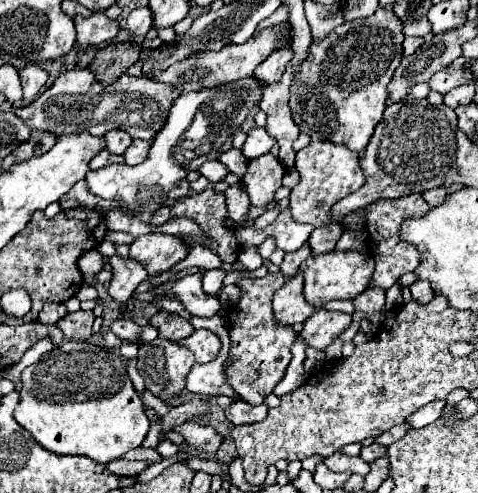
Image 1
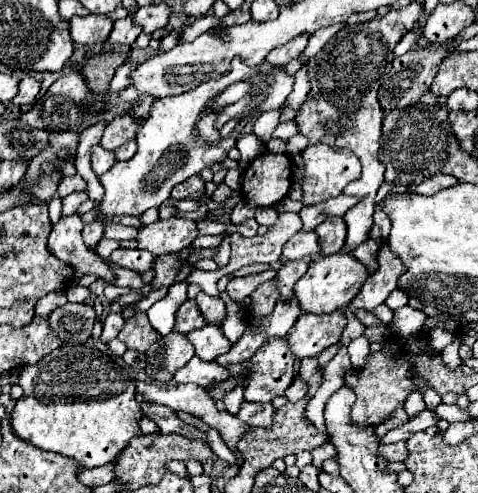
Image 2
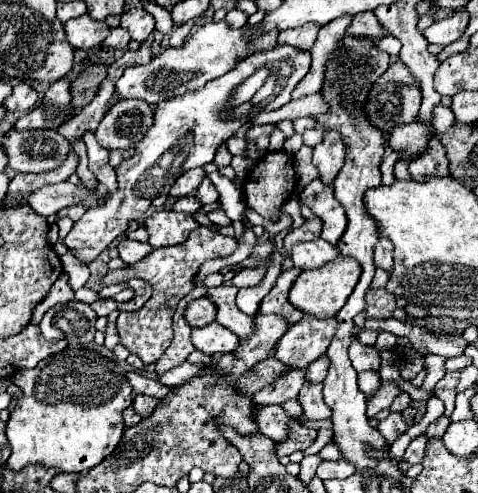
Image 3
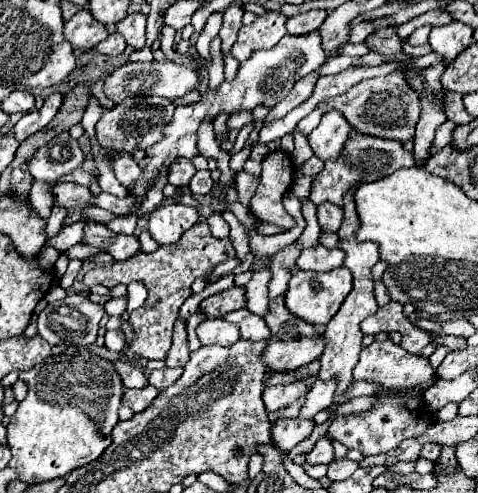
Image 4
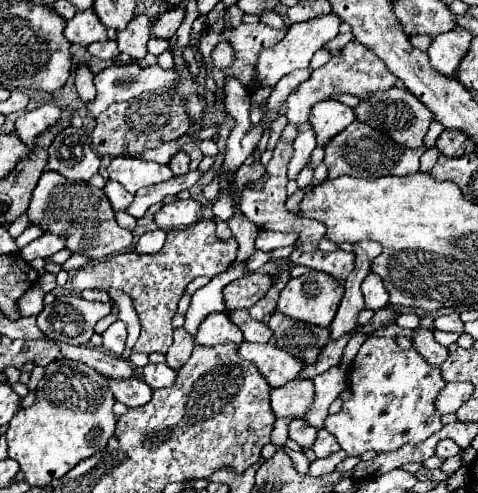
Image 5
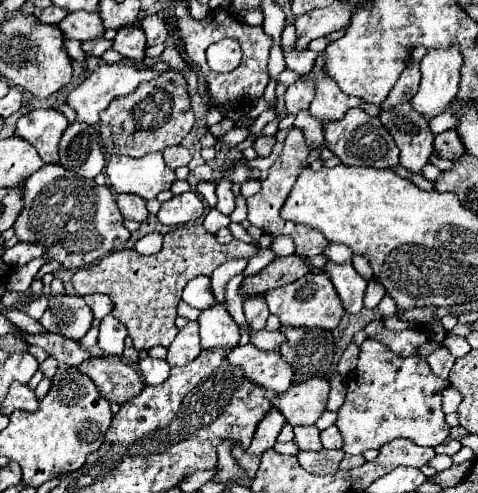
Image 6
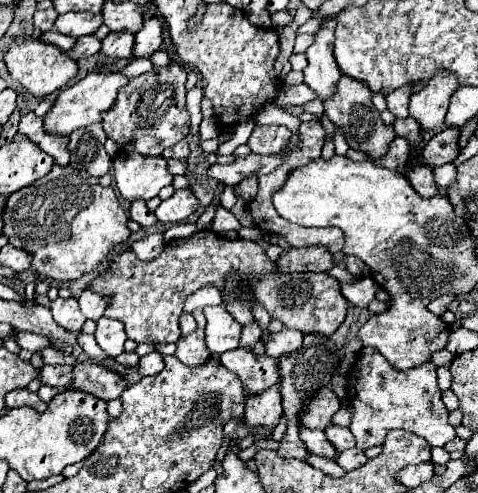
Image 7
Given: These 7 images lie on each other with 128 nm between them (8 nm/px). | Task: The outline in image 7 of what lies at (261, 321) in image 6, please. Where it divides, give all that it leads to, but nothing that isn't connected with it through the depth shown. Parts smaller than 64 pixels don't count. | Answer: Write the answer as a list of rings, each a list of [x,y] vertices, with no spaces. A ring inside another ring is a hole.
[[[252,320],[250,324],[246,324],[246,326],[242,328],[242,342],[240,342],[240,344],[242,344],[244,348],[252,348],[252,344],[260,340],[260,336],[262,336],[262,328],[258,326],[256,320]]]

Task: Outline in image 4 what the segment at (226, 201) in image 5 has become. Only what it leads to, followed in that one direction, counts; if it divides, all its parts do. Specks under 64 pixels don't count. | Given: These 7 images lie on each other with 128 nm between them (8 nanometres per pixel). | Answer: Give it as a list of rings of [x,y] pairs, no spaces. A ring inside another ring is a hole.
[[[224,212],[222,218],[230,224],[230,240],[234,242],[234,248],[236,248],[236,256],[238,260],[242,262],[246,258],[246,254],[250,252],[250,246],[248,246],[248,234],[246,234],[246,228],[238,222],[238,218],[232,214],[232,212]]]

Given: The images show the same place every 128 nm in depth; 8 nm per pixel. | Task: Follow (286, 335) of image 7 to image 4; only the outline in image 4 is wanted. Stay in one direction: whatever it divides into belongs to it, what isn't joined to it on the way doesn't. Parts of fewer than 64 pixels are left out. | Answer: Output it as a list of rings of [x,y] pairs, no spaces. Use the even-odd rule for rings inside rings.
[[[240,308],[236,312],[226,314],[224,320],[236,324],[240,330],[240,336],[244,340],[268,340],[270,338],[270,330],[264,324],[264,320],[252,312],[248,312],[246,308]]]

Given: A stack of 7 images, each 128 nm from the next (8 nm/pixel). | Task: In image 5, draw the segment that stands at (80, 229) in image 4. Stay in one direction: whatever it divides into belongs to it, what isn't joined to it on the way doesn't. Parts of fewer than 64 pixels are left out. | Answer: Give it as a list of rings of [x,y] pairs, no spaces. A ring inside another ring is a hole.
[[[44,234],[42,238],[30,242],[24,250],[20,250],[20,256],[26,262],[32,262],[34,258],[48,258],[52,254],[56,254],[58,250],[62,250],[66,246],[66,236],[60,234]]]

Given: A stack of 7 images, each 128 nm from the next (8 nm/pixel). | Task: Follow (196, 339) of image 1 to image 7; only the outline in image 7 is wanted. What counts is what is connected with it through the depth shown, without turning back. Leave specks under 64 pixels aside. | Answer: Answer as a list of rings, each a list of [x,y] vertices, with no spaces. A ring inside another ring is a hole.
[[[206,306],[206,348],[212,354],[224,354],[240,346],[242,326],[226,312],[224,306]]]

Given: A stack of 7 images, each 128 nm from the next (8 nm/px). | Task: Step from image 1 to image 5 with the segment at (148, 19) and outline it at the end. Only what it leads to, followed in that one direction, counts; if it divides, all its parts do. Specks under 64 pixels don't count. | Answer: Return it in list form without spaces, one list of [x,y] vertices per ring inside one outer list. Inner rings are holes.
[[[106,40],[106,42],[90,44],[86,50],[88,50],[90,54],[102,58],[102,60],[116,60],[118,54],[120,54],[120,50],[118,50],[118,46],[116,46],[114,40]]]

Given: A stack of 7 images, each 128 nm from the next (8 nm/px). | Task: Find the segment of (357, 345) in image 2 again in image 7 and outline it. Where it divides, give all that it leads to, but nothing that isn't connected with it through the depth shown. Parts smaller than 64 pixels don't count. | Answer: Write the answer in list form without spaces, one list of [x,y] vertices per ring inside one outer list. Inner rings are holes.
[[[362,348],[356,364],[348,372],[348,394],[352,420],[350,430],[356,438],[356,448],[366,450],[382,446],[390,430],[408,430],[422,436],[430,446],[444,446],[456,432],[448,424],[448,410],[442,402],[442,392],[436,382],[436,366],[426,362],[410,370],[396,370],[378,350]]]

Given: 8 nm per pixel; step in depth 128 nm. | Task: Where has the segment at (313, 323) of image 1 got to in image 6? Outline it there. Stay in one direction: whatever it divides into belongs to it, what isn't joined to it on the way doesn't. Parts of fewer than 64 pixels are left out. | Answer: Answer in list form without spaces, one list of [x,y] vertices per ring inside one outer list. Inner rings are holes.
[[[248,342],[246,346],[232,348],[228,352],[228,360],[232,364],[238,364],[244,370],[246,378],[258,386],[274,390],[276,394],[286,392],[292,386],[292,366],[284,362],[278,350],[258,350]]]

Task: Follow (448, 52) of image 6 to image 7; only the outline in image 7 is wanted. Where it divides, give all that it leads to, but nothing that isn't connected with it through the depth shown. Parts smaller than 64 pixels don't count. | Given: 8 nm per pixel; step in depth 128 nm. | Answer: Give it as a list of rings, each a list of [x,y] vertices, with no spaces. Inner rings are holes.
[[[448,70],[436,72],[420,92],[410,96],[410,114],[424,130],[442,128],[450,96],[458,88],[460,88],[458,78],[452,72]]]

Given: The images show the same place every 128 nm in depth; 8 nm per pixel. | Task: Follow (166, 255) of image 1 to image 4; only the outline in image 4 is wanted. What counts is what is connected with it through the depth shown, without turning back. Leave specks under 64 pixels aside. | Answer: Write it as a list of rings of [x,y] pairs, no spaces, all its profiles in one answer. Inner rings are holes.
[[[184,204],[158,206],[148,216],[148,230],[158,244],[174,244],[198,222],[198,210]]]

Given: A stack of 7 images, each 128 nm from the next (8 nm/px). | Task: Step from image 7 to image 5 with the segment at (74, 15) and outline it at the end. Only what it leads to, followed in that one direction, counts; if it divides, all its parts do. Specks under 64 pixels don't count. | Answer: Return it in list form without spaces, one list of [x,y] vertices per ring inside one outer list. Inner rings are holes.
[[[92,8],[84,10],[84,12],[76,12],[76,16],[66,22],[64,36],[70,44],[76,44],[76,46],[88,46],[92,42],[108,40],[106,28],[100,24],[100,20]]]

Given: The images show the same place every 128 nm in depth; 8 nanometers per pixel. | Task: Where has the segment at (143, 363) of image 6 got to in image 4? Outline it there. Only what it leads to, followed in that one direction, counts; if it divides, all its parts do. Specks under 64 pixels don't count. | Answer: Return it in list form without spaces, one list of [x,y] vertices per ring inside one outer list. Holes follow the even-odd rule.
[[[162,368],[162,370],[154,370],[148,378],[150,386],[154,386],[156,390],[164,390],[168,386],[172,386],[178,378],[180,378],[180,368]]]

